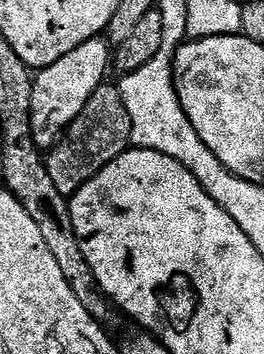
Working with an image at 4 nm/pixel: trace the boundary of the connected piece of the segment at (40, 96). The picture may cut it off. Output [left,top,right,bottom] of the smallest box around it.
[30,36,110,151]

